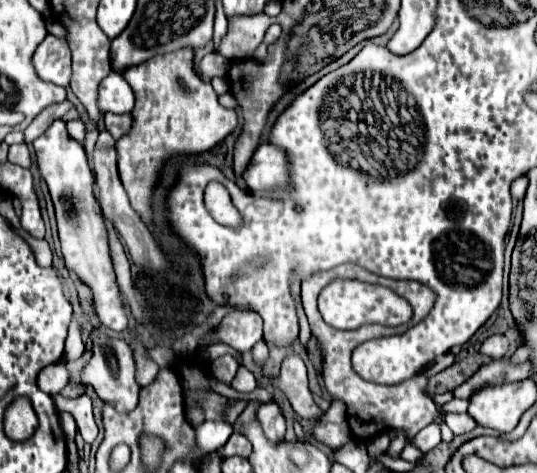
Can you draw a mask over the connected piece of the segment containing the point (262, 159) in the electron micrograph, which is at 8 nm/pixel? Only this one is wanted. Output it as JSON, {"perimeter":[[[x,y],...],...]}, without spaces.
{"perimeter":[[[262,142],[254,158],[250,160],[250,166],[246,166],[246,174],[242,174],[248,188],[256,192],[270,192],[280,190],[288,186],[288,166],[286,166],[286,154],[280,148],[274,148],[268,142]]]}

